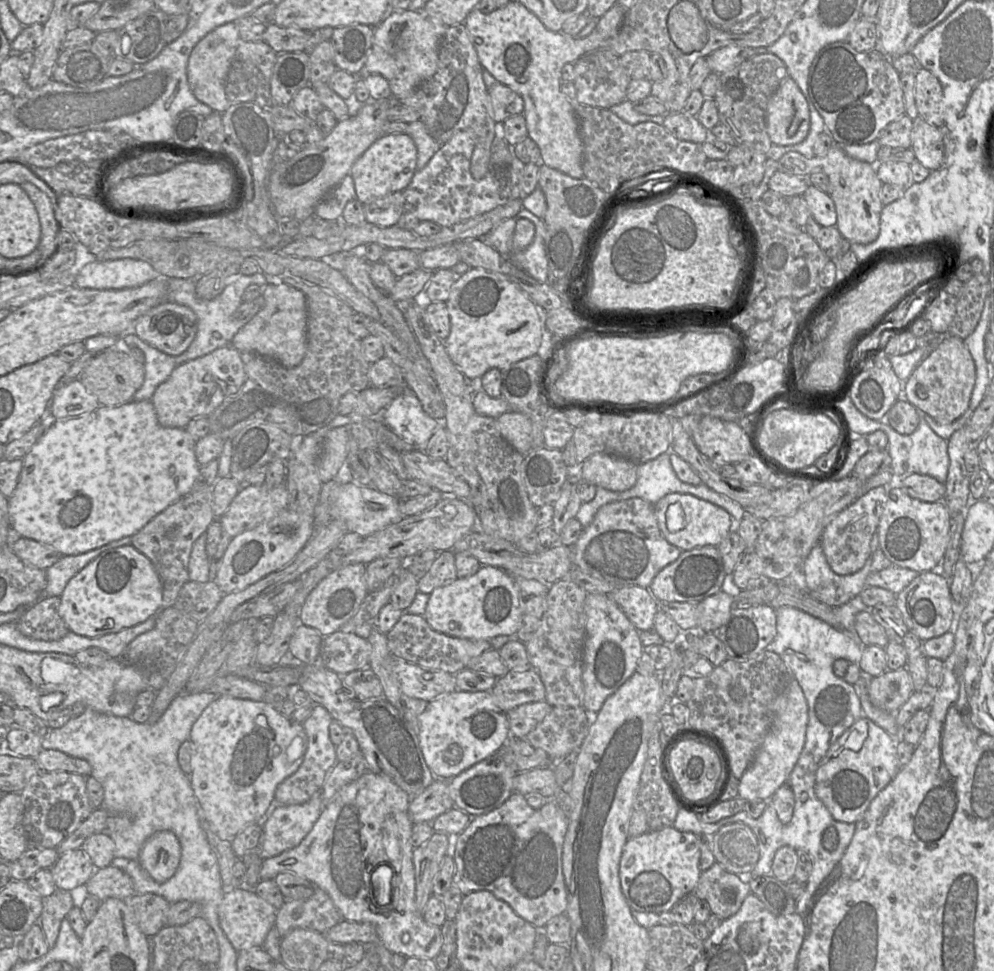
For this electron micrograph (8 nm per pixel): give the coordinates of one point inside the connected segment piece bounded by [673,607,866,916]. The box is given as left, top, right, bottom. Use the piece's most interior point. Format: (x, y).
(808, 646)

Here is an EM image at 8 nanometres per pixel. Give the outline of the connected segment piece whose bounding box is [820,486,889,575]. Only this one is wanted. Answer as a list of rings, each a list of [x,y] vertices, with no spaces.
[[[878,486],[859,497],[839,512],[824,528],[820,544],[832,571],[838,575],[850,575],[858,572],[871,556],[870,543],[877,530],[889,486]]]

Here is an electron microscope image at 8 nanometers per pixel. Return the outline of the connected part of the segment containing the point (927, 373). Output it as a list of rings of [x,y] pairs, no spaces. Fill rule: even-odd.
[[[945,337],[936,348],[914,369],[909,378],[903,382],[903,395],[917,411],[923,411],[939,424],[950,424],[967,410],[976,380],[976,366],[970,351],[961,338]]]

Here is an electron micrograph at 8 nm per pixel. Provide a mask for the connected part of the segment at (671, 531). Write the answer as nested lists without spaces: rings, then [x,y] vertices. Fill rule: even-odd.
[[[670,493],[654,504],[662,536],[682,551],[717,546],[735,528],[735,521],[723,508],[691,494]]]

